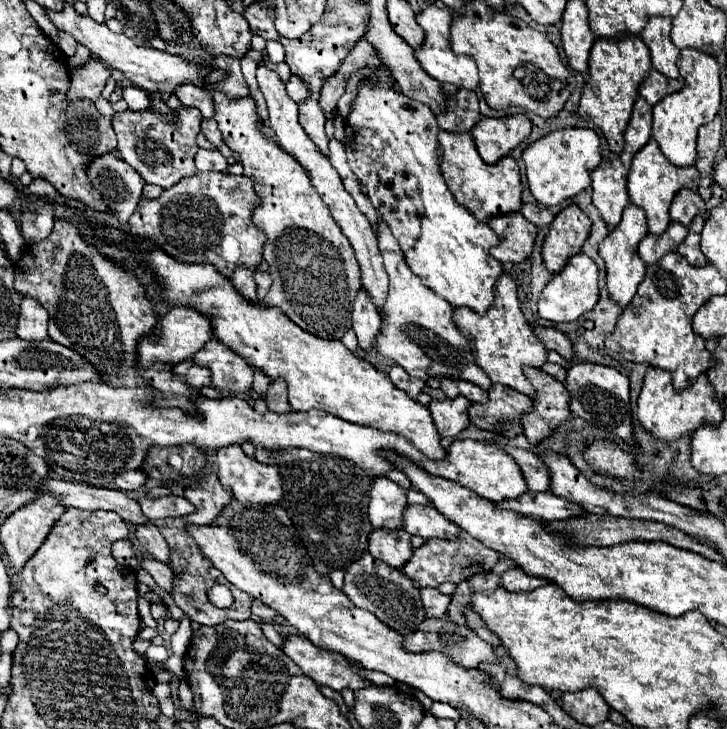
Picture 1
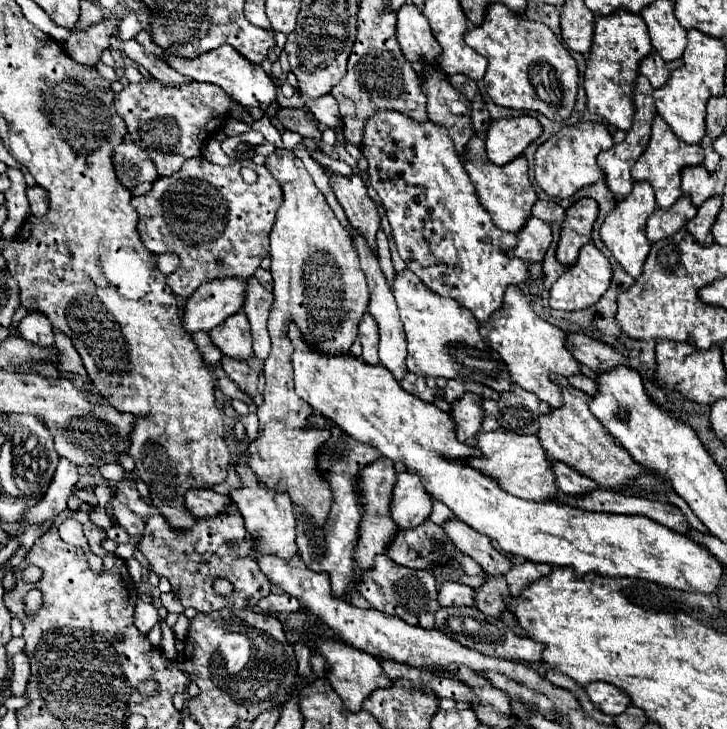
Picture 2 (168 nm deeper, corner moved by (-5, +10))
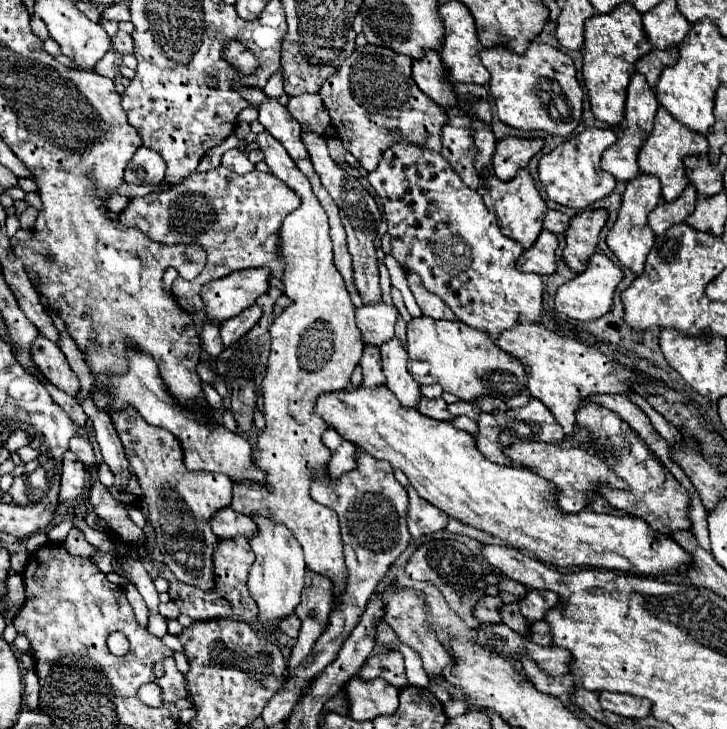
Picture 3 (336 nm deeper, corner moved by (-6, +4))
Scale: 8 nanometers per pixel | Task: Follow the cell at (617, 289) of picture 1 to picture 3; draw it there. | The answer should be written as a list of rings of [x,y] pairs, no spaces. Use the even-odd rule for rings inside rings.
[[[640,174],[638,178],[626,182],[626,190],[622,194],[622,206],[620,206],[614,226],[610,228],[606,236],[606,244],[614,252],[614,256],[620,260],[620,264],[630,268],[634,274],[640,274],[644,270],[646,256],[654,244],[654,232],[648,226],[648,214],[658,204],[660,204],[660,180],[658,178]]]

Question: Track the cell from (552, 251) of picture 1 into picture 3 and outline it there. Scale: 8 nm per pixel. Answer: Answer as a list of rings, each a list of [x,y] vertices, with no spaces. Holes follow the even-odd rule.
[[[594,208],[584,210],[570,220],[570,226],[566,230],[566,248],[562,254],[562,260],[570,270],[582,272],[586,268],[588,258],[596,252],[598,234],[606,224],[606,218],[606,210]]]

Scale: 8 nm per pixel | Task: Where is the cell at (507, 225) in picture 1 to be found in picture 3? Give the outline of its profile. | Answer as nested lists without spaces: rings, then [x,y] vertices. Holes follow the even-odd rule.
[[[542,230],[536,242],[522,252],[522,256],[516,262],[516,268],[520,272],[550,276],[556,270],[556,248],[558,248],[556,236],[552,232]]]

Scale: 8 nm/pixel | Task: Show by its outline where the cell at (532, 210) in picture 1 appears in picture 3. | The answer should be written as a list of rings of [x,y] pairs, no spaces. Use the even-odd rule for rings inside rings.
[[[548,210],[544,218],[544,228],[550,230],[552,234],[562,234],[568,228],[568,224],[570,224],[570,218],[558,210]]]

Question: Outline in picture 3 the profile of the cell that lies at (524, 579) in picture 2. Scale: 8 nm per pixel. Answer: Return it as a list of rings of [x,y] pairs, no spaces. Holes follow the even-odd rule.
[[[528,590],[524,598],[518,600],[520,612],[528,622],[542,620],[544,612],[558,602],[558,594],[548,592],[548,590]]]

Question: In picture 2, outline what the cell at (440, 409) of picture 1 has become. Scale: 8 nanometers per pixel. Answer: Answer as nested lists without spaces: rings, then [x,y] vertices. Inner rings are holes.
[[[465,394],[459,402],[453,404],[451,418],[457,424],[457,440],[471,444],[467,440],[473,440],[483,424],[483,406],[481,398],[477,394]]]

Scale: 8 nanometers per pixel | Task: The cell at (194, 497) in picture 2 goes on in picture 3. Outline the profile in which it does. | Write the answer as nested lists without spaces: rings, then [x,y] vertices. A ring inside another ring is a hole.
[[[230,506],[220,508],[210,518],[210,526],[218,538],[236,538],[236,536],[248,538],[256,530],[256,524],[252,522],[252,518],[240,512],[234,512]]]

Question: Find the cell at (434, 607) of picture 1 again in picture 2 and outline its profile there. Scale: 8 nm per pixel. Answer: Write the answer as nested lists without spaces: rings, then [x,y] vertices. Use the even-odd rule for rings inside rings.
[[[445,582],[439,590],[439,604],[441,606],[473,606],[475,590],[459,582]]]

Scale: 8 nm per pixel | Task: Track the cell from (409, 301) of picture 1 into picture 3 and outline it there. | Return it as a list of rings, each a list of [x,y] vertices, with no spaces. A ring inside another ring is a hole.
[[[418,316],[418,318],[412,318],[412,320],[408,322],[408,326],[406,326],[406,342],[408,342],[408,346],[406,346],[406,348],[408,348],[408,370],[410,370],[412,378],[414,378],[418,384],[436,384],[436,382],[440,382],[440,386],[442,386],[446,392],[456,394],[460,400],[472,400],[474,396],[494,396],[494,398],[502,398],[510,408],[522,408],[522,406],[526,406],[528,400],[530,400],[530,392],[528,392],[528,396],[526,396],[526,370],[524,370],[524,366],[522,366],[516,358],[512,358],[510,354],[502,352],[502,350],[492,342],[492,338],[486,336],[486,332],[482,332],[482,330],[470,328],[470,326],[466,326],[464,322],[432,320],[432,318],[428,318],[428,316]]]

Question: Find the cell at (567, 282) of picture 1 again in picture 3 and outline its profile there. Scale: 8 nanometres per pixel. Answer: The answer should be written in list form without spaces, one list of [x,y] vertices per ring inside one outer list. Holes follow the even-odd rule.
[[[596,252],[590,256],[588,266],[582,274],[578,274],[574,280],[570,280],[558,288],[556,298],[554,298],[554,306],[560,314],[566,314],[570,318],[596,320],[612,308],[612,294],[614,294],[614,290],[622,278],[624,278],[622,270],[608,256],[604,256],[602,252]]]

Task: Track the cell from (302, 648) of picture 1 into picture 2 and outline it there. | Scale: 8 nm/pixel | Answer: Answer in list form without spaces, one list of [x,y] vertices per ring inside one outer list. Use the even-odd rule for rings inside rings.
[[[321,640],[317,644],[317,650],[321,652],[321,656],[325,656],[325,660],[331,664],[329,672],[327,672],[327,680],[331,682],[331,686],[335,688],[335,692],[341,696],[343,704],[347,706],[347,710],[351,712],[359,712],[361,704],[365,698],[369,698],[369,694],[373,690],[379,688],[389,688],[393,686],[393,680],[383,672],[379,660],[367,652],[361,652],[357,648],[351,648],[347,644],[341,642],[333,642],[333,640]]]

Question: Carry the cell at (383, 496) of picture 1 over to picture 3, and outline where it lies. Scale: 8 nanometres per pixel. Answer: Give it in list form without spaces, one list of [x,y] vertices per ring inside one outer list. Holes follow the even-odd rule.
[[[408,486],[406,490],[408,490],[408,514],[406,514],[406,518],[408,518],[408,530],[410,530],[414,540],[446,528],[446,524],[448,524],[446,514],[442,514],[436,506],[432,506],[424,498],[420,498],[412,486]]]

